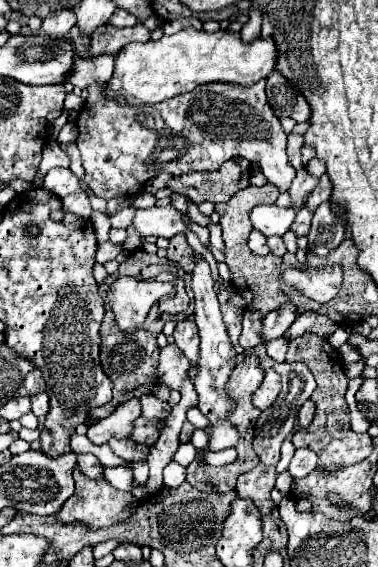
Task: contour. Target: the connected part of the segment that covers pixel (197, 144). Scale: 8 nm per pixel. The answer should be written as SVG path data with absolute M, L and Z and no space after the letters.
M259 80L249 88L233 88L233 84L203 84L201 88L195 88L185 96L175 96L173 100L165 100L161 104L145 104L137 108L117 98L105 100L103 84L91 84L87 92L89 96L75 122L79 132L75 144L83 158L85 182L99 198L131 198L145 188L145 182L161 172L173 176L189 172L209 172L217 170L225 160L233 156L257 162L265 178L275 184L279 192L287 192L295 178L295 168L289 164L287 158L287 134L265 98L265 80Z

